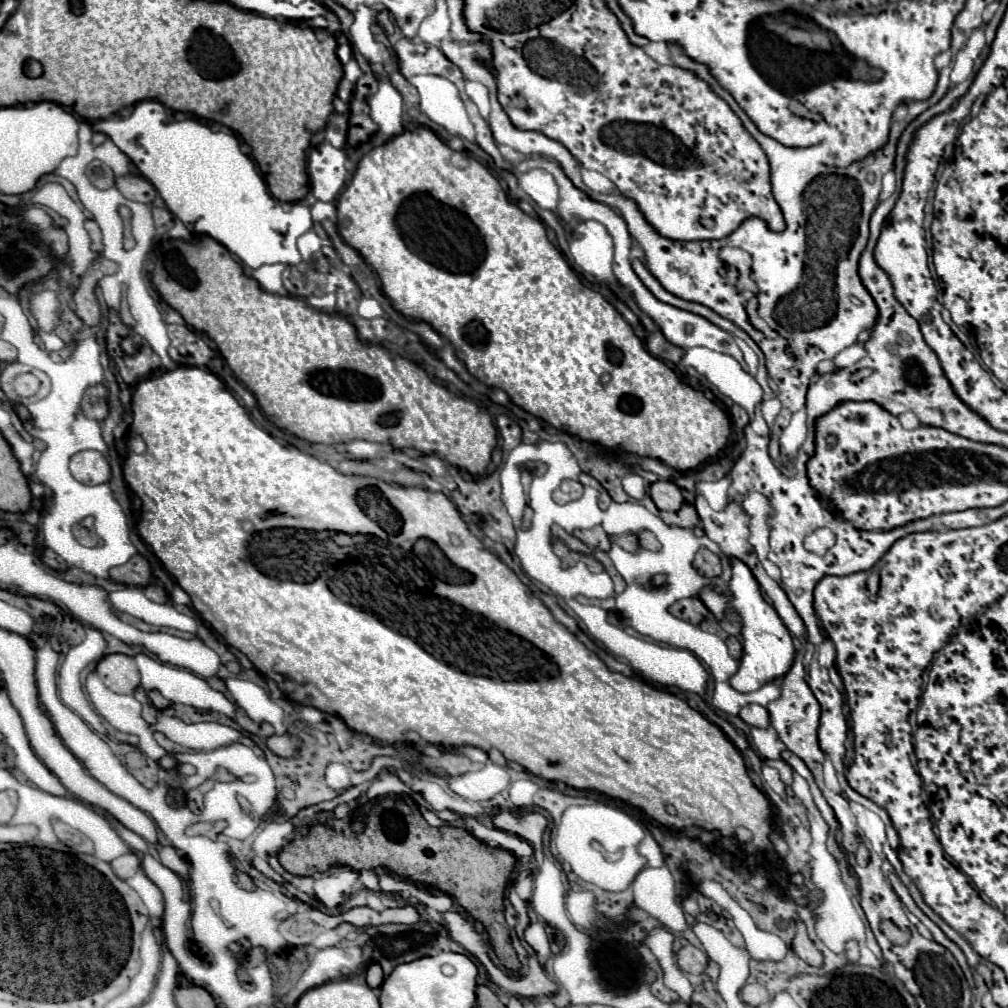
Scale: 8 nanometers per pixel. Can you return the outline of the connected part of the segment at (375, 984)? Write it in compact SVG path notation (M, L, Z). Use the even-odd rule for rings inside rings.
M372 963L370 967L368 967L368 975L366 975L366 981L368 981L368 987L372 987L372 989L378 989L380 985L382 985L382 969L380 969L380 965L378 963Z

